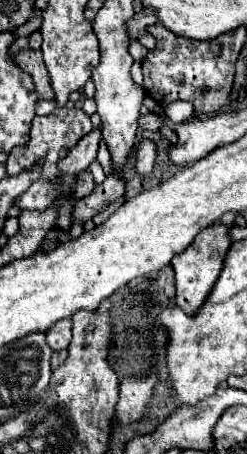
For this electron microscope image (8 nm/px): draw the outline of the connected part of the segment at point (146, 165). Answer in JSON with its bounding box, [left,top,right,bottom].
[136,141,156,175]

